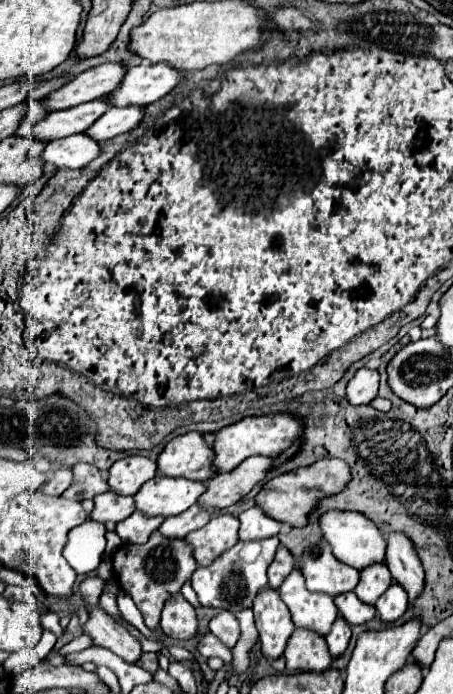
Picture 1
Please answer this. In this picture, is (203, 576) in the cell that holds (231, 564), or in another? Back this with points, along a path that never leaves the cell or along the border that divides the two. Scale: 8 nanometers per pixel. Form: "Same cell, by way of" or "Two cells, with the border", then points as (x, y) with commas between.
Same cell, by way of (210, 583)

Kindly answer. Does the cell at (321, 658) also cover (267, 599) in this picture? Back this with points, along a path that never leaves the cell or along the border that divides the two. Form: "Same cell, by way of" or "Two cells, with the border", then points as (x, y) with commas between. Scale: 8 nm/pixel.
Two cells, with the border (283, 656), (288, 641), (290, 640), (292, 633), (294, 632), (295, 626)

